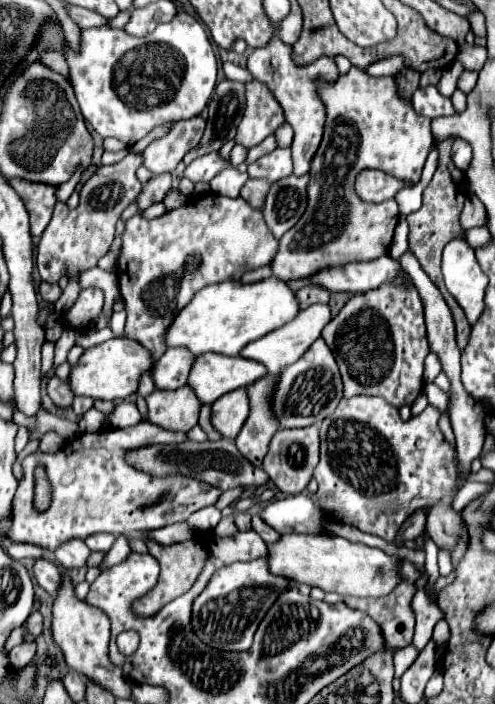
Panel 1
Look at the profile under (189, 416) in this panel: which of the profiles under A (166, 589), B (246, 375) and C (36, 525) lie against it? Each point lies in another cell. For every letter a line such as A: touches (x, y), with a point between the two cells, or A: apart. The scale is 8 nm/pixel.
A: apart
B: touches (194, 394)
C: touches (164, 428)

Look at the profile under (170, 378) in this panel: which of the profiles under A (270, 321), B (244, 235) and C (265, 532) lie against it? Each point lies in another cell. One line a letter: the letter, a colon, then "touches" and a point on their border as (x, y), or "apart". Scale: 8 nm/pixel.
A: touches (183, 349)
B: touches (161, 354)
C: apart

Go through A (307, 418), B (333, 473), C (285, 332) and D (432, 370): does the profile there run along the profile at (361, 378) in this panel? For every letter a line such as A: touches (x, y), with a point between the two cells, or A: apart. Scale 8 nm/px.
A: touches (336, 363)
B: touches (373, 395)
C: touches (324, 327)
D: touches (423, 367)

